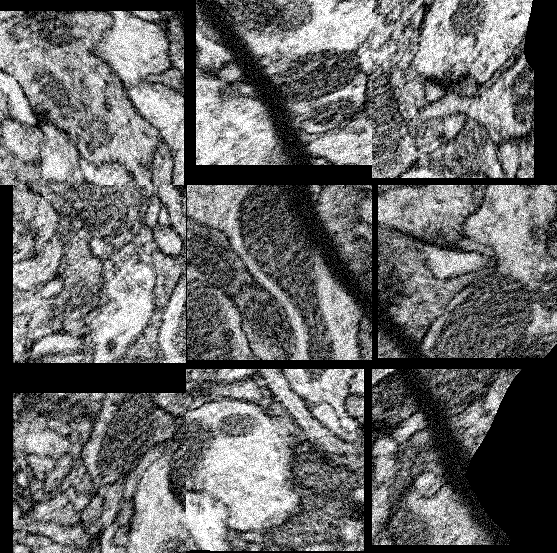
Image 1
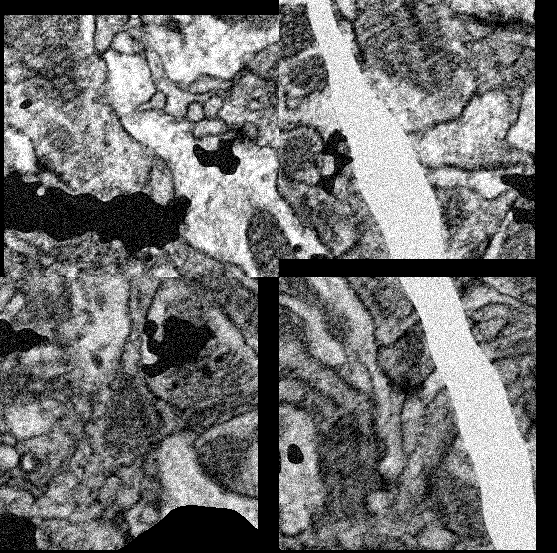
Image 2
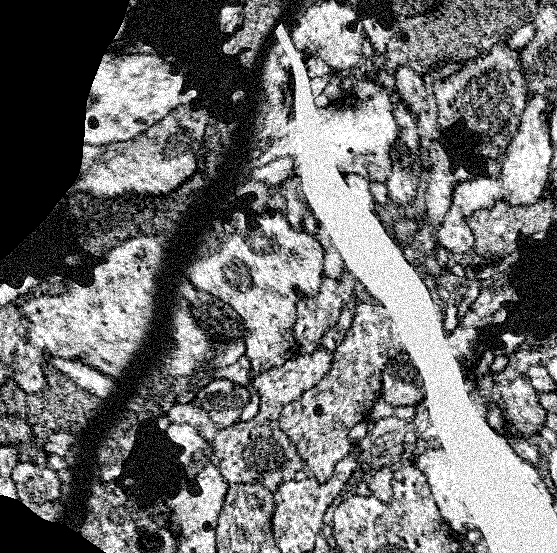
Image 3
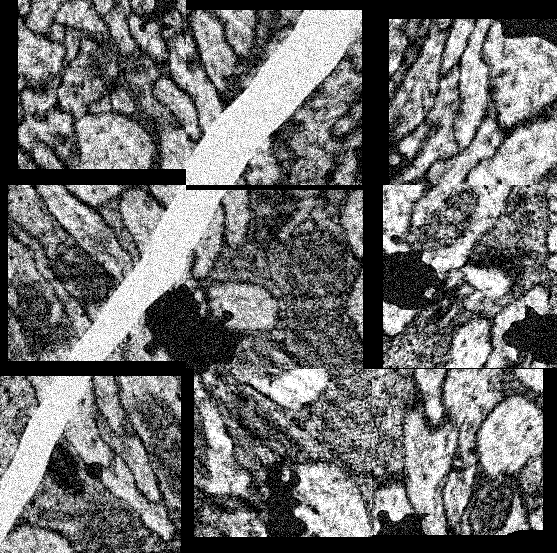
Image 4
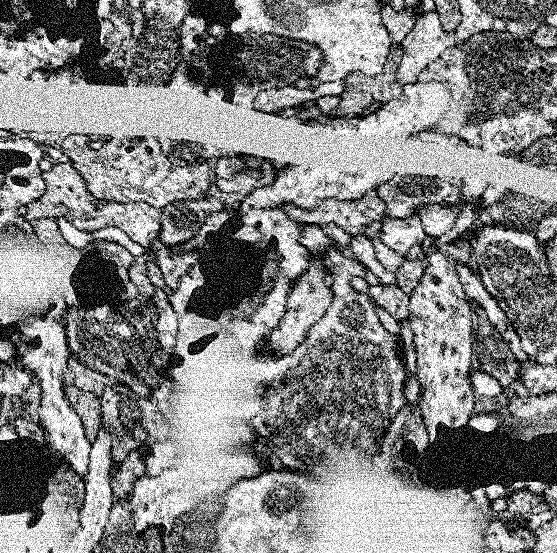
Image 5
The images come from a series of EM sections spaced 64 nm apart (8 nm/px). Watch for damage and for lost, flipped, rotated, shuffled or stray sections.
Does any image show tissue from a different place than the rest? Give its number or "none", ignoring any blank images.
4

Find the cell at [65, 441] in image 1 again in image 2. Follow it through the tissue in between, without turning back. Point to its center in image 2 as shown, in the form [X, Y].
[26, 423]

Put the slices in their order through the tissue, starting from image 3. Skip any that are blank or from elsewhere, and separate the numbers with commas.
3, 5, 2, 1

